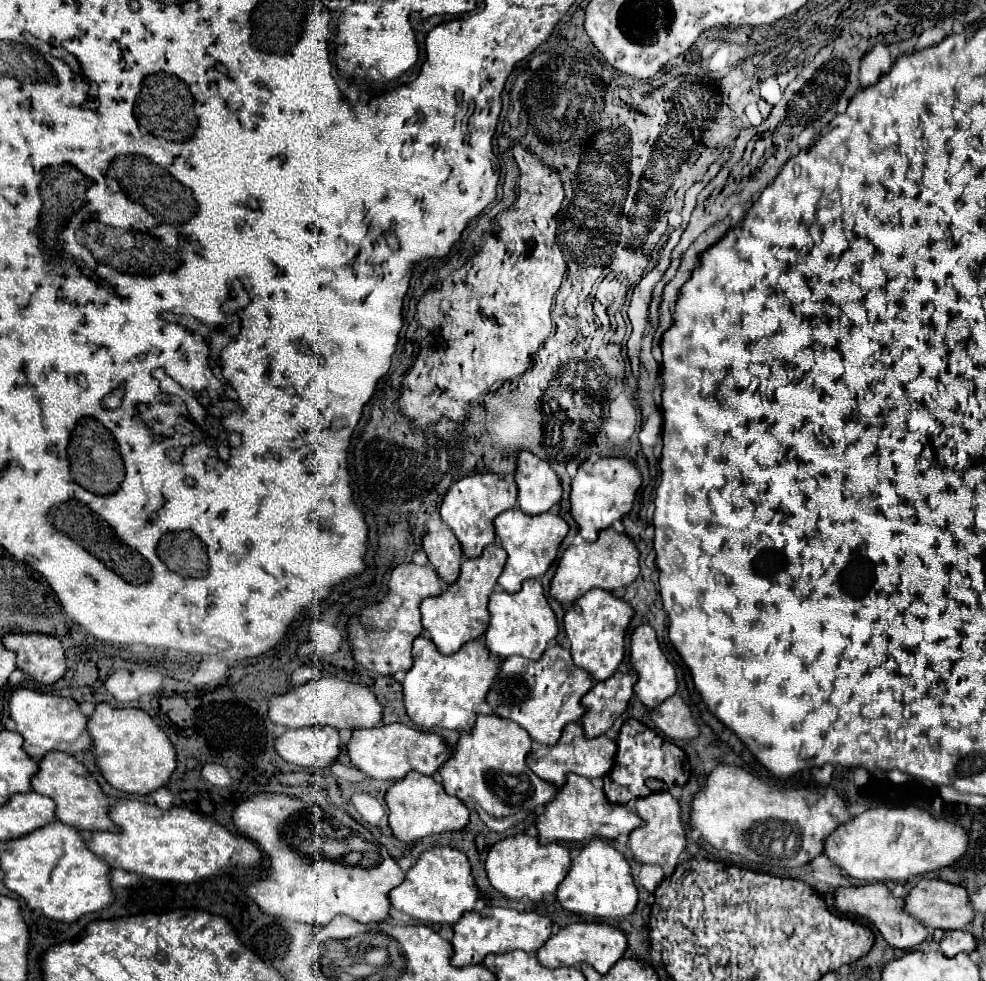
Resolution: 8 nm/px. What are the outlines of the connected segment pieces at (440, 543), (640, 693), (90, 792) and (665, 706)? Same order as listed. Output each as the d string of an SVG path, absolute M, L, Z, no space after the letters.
M442 528L436 532L424 534L422 548L424 548L430 564L438 572L438 578L444 584L452 584L460 574L460 560L462 560L460 542L452 534L452 530Z
M648 624L638 626L630 636L630 664L632 664L634 672L638 674L638 682L634 684L634 694L646 708L656 708L662 700L666 700L668 696L672 696L676 692L674 666L666 660L664 652L660 650L660 644L656 640L656 634Z
M48 752L38 762L38 772L32 776L32 790L50 796L56 802L56 820L78 830L118 830L108 818L108 802L98 782L86 772L84 764L64 752Z
M678 694L668 698L668 702L662 702L656 710L648 710L648 716L656 724L656 728L670 740L686 742L698 736L698 726L692 718L692 712Z

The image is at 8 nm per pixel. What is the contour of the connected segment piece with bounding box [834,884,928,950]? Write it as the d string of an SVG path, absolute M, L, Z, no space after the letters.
M884 884L838 886L834 890L834 908L838 912L842 912L846 916L860 916L860 918L870 920L890 946L906 950L906 948L912 948L912 946L920 944L928 936L928 932L920 922L916 922L912 916L908 916L902 910L902 906L904 906L904 900L902 898L894 898Z

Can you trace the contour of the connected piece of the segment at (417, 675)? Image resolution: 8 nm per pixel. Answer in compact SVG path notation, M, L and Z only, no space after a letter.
M420 634L414 640L412 658L414 664L406 672L406 678L402 682L404 706L408 710L408 716L424 730L470 728L476 718L476 704L486 698L486 692L490 690L492 680L498 674L498 662L490 658L486 646L480 640L470 640L452 656L444 656L436 650L434 642L428 636Z

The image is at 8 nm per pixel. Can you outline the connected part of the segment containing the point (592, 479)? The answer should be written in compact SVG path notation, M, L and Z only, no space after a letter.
M598 458L596 462L586 460L574 476L570 492L570 514L578 524L578 534L584 540L594 542L600 530L622 520L622 516L632 510L632 502L640 484L642 478L638 470L626 458Z

